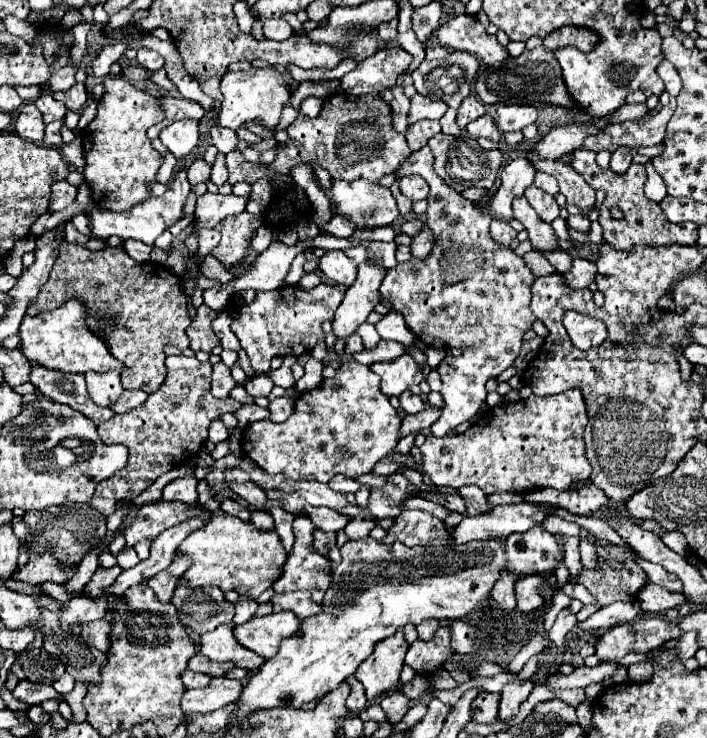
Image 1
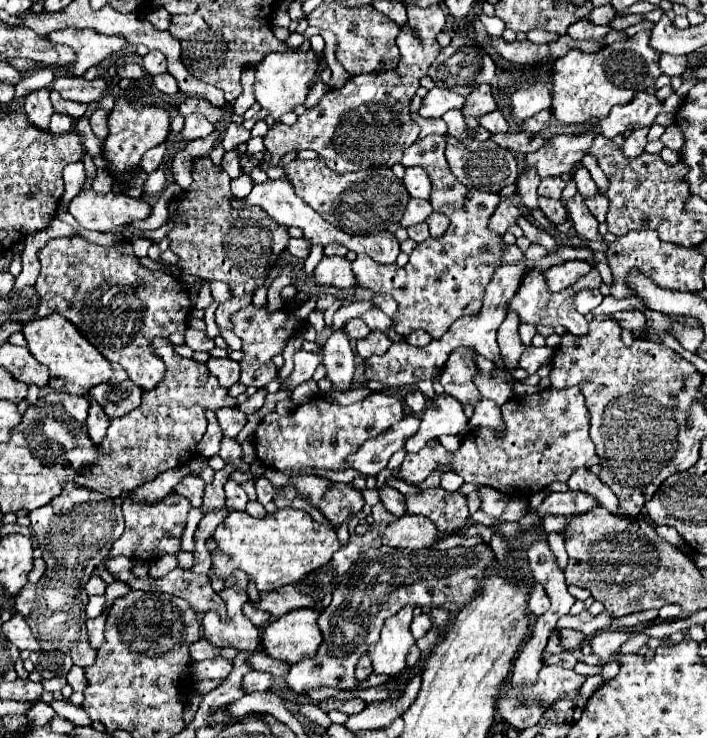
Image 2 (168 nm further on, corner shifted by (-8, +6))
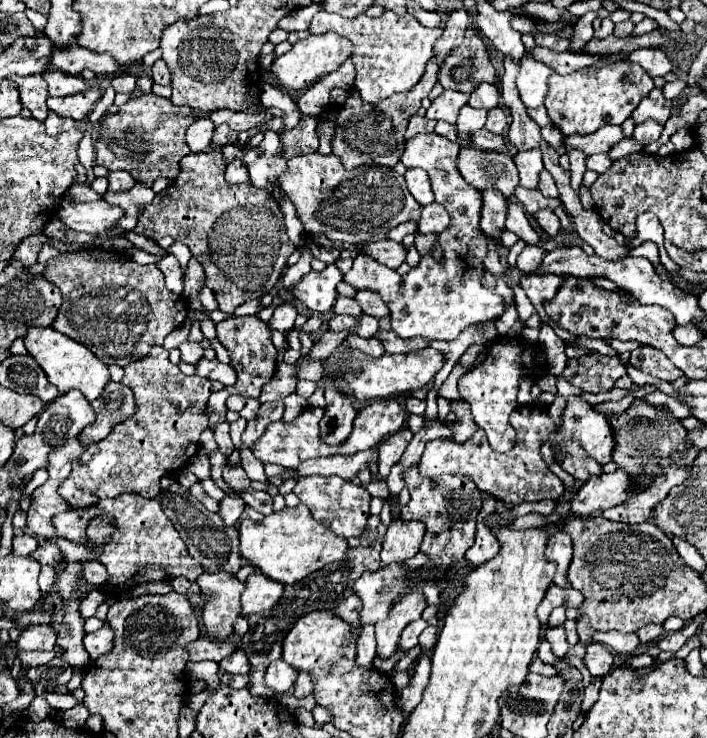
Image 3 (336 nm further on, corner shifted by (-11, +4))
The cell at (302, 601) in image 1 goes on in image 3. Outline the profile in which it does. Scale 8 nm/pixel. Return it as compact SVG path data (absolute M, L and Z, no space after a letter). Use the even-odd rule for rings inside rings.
M255 572L247 578L245 582L245 590L241 594L241 608L243 614L255 614L255 612L263 612L269 610L271 606L275 606L275 602L279 602L283 594L283 584L269 580L267 576Z

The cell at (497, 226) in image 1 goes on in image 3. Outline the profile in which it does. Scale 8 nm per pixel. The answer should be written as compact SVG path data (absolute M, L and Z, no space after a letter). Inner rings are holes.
M485 190L481 194L483 194L483 210L479 226L489 238L499 238L505 232L509 200L499 190Z

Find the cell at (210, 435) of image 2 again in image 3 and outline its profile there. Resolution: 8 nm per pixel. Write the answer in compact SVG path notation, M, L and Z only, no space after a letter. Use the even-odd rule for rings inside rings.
M259 316L225 318L223 322L217 324L217 338L231 354L231 366L237 370L237 382L231 388L223 388L209 398L207 416L209 416L209 428L211 430L215 424L226 421L227 408L225 403L231 394L241 394L243 398L247 398L247 396L257 398L261 392L261 386L271 380L271 376L275 374L275 368L277 368L277 362L275 362L277 348L271 342L271 332L269 332L267 324L261 322Z

